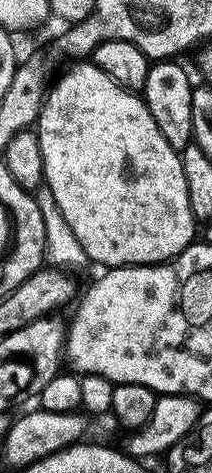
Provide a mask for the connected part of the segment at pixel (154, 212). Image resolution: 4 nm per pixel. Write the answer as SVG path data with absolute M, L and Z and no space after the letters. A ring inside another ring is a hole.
M91 61L70 67L73 68L57 84L52 84L35 124L48 194L55 197L59 213L63 213L84 258L102 263L102 268L148 265L174 259L195 239L195 220L188 203L187 180L180 154L174 151L167 137L163 137L140 94L118 85Z

